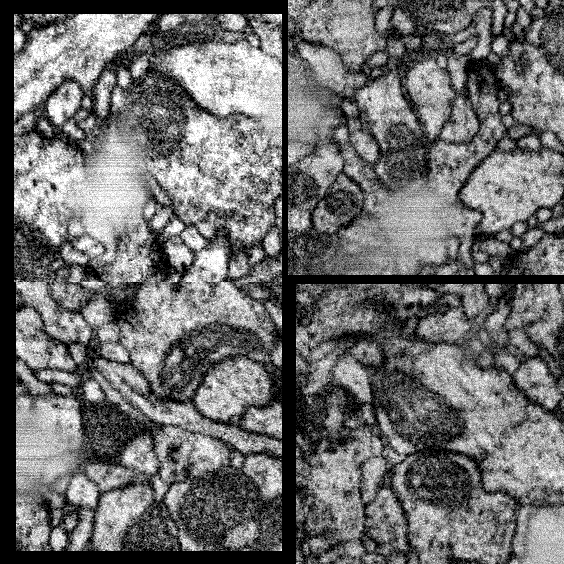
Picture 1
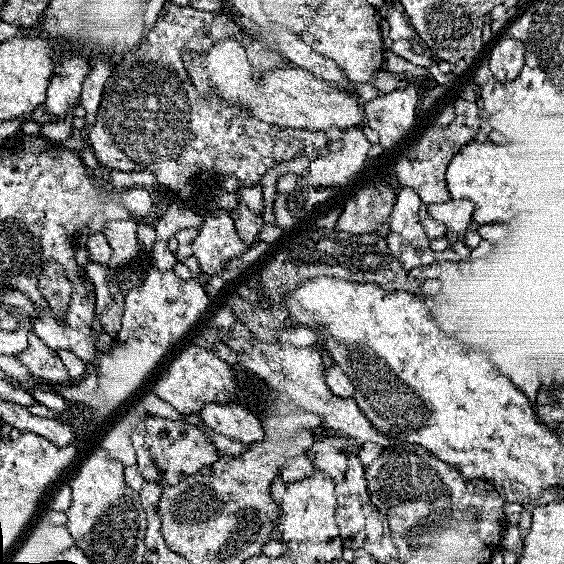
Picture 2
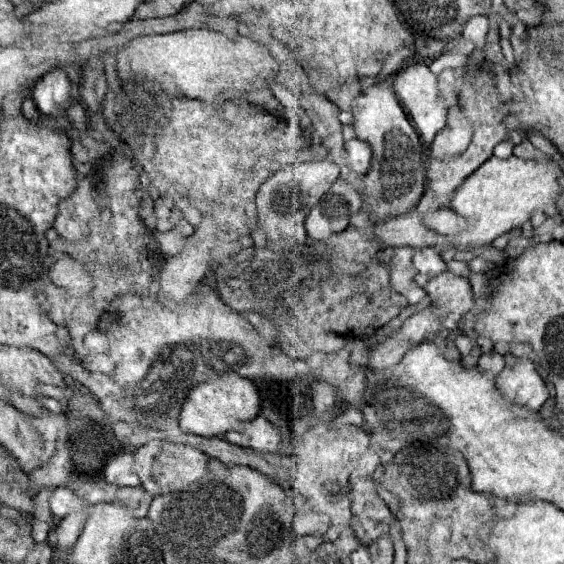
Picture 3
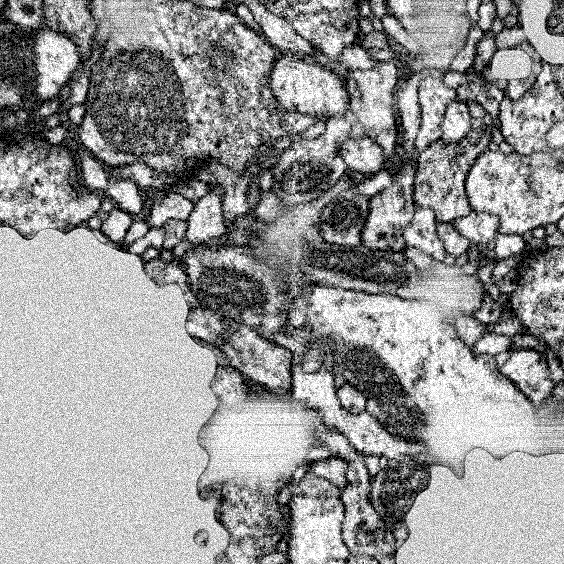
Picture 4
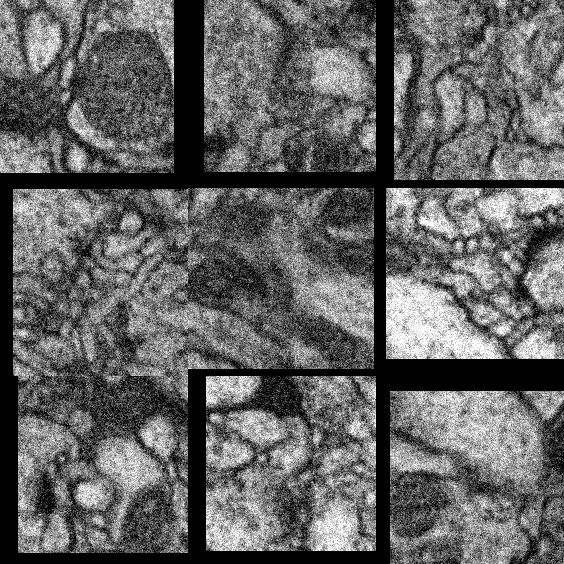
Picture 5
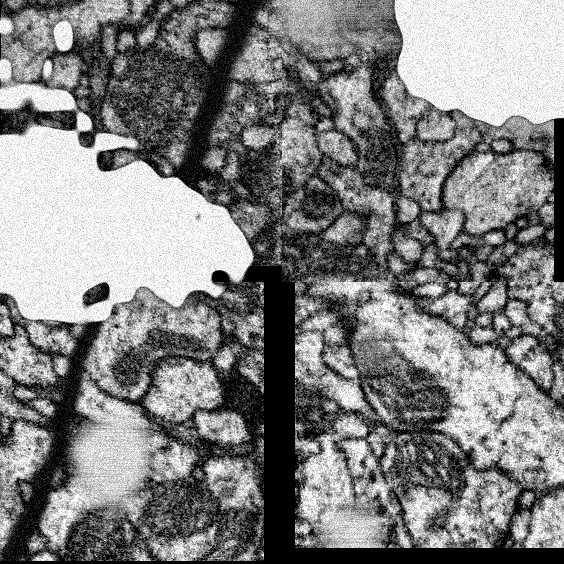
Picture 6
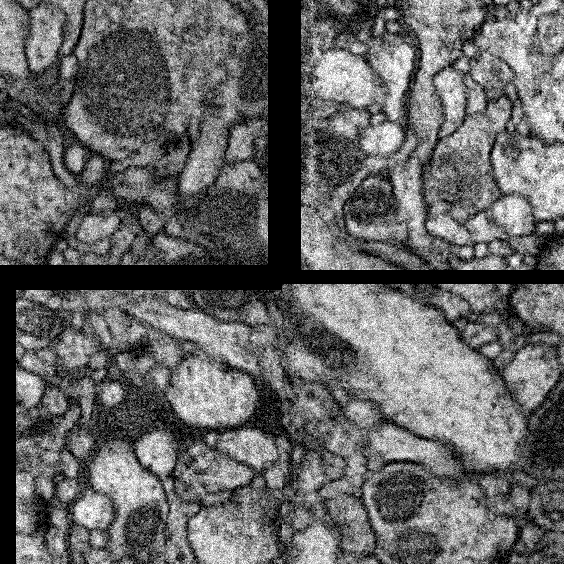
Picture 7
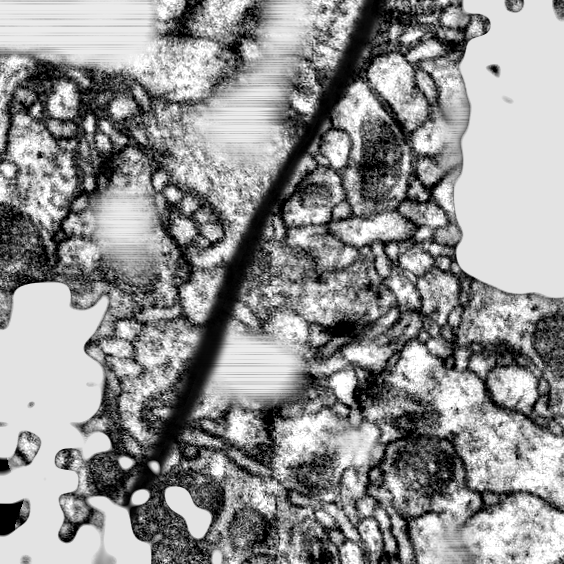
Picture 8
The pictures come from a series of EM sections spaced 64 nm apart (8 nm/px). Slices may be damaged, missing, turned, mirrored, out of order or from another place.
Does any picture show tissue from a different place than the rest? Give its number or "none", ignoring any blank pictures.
none

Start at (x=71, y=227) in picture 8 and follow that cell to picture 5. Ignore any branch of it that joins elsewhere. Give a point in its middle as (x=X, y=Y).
(x=116, y=245)

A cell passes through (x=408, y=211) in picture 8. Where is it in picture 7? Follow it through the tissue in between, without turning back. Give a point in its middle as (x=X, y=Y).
(x=513, y=213)

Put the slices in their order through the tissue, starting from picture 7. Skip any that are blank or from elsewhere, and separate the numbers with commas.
7, 5, 4, 2, 6, 1, 3, 8

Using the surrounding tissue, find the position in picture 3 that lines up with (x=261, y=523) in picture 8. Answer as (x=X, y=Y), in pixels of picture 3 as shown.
(x=278, y=531)

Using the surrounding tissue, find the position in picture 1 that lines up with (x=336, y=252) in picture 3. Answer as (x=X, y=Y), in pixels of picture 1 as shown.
(x=341, y=245)

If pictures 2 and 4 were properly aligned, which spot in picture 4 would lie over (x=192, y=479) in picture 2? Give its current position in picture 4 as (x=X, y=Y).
(x=206, y=492)

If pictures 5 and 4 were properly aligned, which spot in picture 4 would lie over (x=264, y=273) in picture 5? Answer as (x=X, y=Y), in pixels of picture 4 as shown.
(x=266, y=280)

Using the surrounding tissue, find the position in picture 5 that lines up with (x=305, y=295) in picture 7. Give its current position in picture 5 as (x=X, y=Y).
(x=304, y=286)

